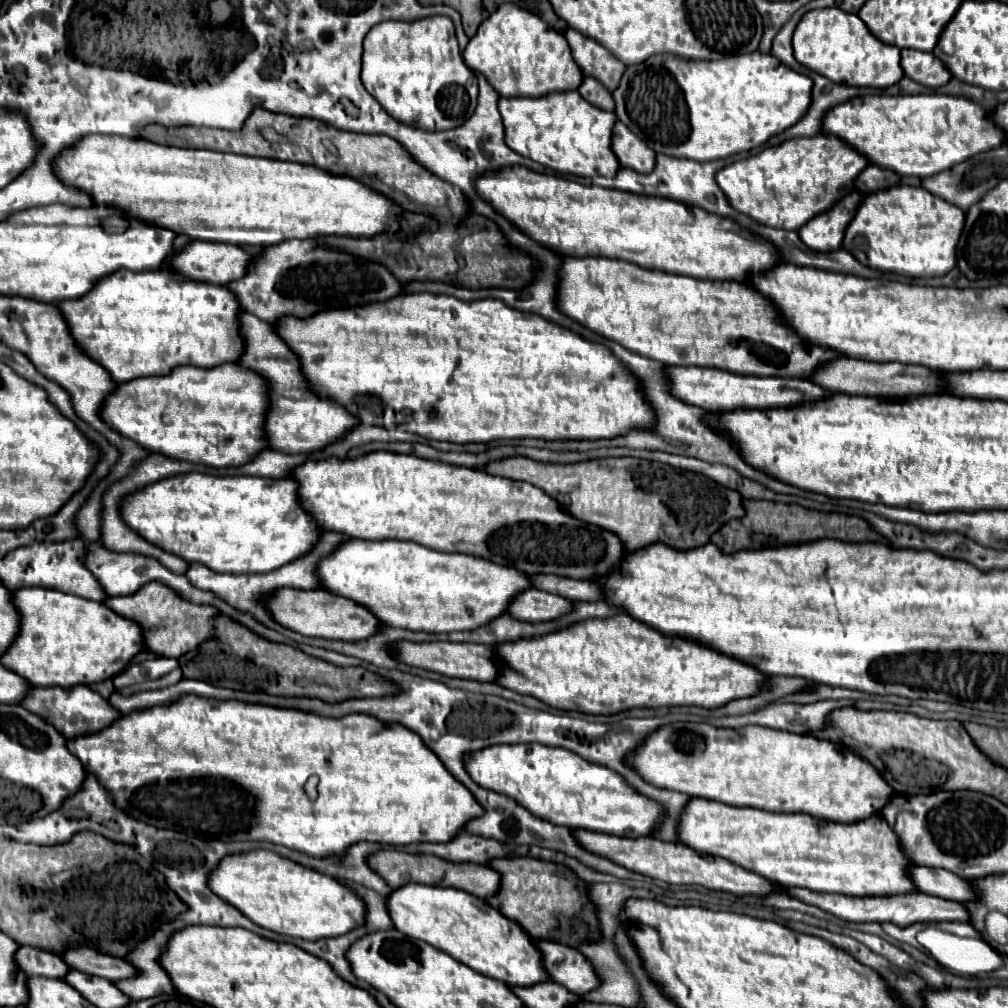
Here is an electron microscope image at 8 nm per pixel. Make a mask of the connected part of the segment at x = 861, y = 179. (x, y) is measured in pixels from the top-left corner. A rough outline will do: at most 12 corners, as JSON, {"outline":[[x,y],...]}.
{"outline":[[867,165],[855,179],[863,195],[893,187],[899,175]]}

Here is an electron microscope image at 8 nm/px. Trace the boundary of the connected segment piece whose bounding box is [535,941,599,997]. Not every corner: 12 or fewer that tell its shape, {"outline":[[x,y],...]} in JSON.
{"outline":[[537,941],[553,983],[579,997],[599,985],[573,947]]}

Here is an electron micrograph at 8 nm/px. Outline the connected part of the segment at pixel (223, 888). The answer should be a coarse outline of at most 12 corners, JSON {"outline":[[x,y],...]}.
{"outline":[[255,849],[207,885],[255,925],[317,941],[363,925],[337,879]]}

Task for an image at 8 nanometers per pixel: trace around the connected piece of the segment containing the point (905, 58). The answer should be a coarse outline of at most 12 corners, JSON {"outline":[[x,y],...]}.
{"outline":[[901,49],[905,77],[933,89],[951,79],[933,53]]}

